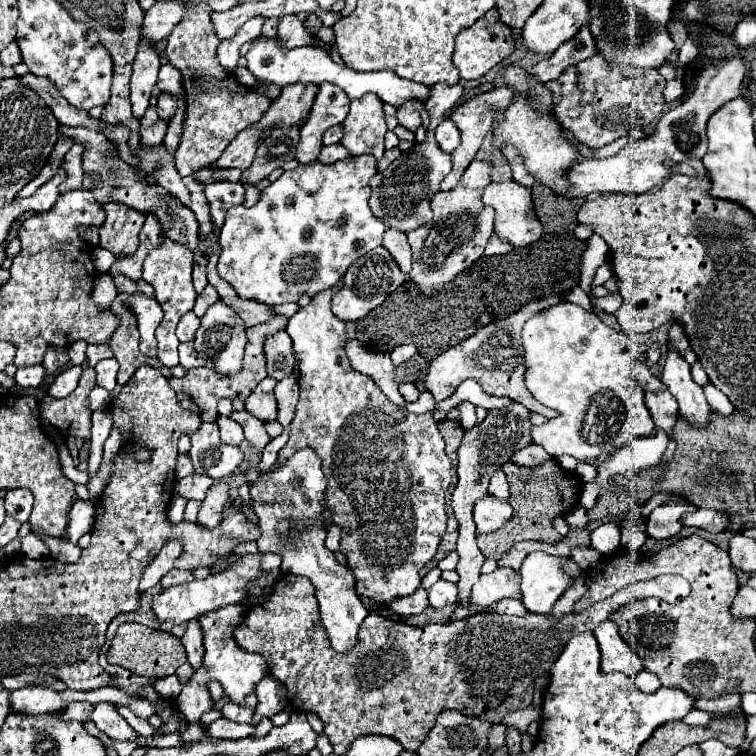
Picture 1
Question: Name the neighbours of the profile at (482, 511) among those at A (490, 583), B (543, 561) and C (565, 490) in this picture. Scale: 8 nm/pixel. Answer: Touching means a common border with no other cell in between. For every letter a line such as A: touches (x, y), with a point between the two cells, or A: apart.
A: apart
B: apart
C: touches (504, 525)

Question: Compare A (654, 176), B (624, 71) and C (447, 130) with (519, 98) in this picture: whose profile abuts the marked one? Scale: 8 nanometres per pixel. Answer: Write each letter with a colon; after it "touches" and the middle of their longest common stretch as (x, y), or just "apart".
A: touches (567, 172)
B: touches (552, 109)
C: apart

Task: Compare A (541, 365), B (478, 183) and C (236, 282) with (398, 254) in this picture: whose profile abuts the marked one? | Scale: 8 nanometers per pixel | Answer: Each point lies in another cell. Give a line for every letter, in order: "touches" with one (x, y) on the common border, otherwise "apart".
A: apart
B: touches (411, 254)
C: touches (383, 236)

